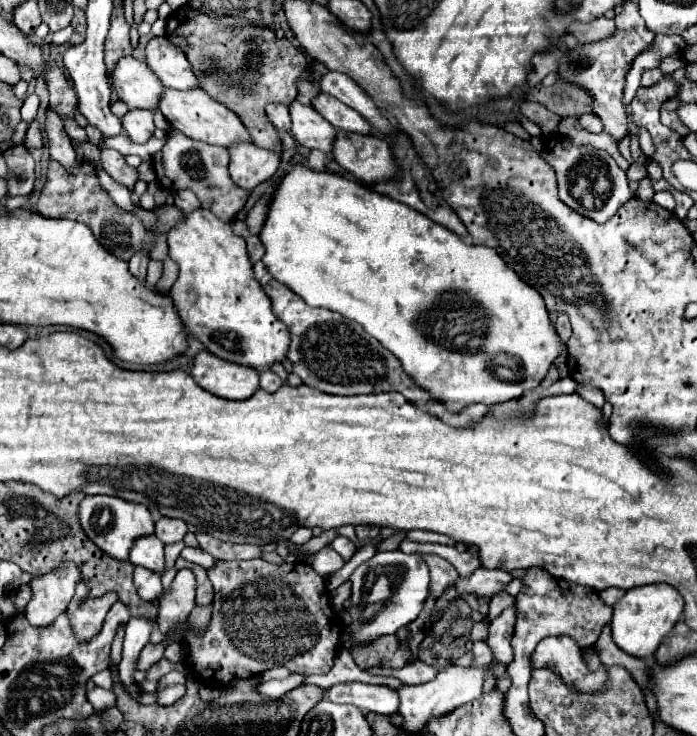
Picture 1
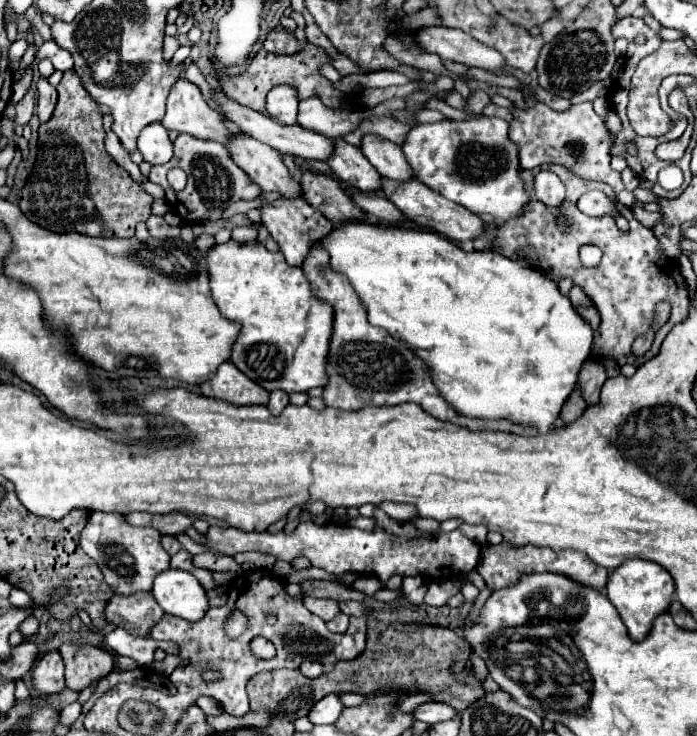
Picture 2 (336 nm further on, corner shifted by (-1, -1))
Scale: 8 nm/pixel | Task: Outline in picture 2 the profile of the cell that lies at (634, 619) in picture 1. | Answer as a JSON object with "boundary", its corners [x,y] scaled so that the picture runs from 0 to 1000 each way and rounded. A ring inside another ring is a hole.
{"boundary":[[[931,761],[894,764],[874,783],[874,791],[871,791],[871,813],[885,826],[888,837],[902,859],[902,867],[908,872],[920,872],[928,867],[940,840],[960,829],[960,823],[966,818],[966,804],[968,804],[968,791],[966,791],[963,780],[951,769],[931,764]]]}

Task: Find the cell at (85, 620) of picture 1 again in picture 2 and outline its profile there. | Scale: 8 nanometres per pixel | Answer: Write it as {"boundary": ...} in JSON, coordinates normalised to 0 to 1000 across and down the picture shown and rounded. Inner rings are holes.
{"boundary":[[[93,870],[85,886],[90,889],[93,899],[93,929],[102,938],[116,940],[122,932],[128,932],[128,927],[145,924],[162,910],[159,891],[131,875]]]}

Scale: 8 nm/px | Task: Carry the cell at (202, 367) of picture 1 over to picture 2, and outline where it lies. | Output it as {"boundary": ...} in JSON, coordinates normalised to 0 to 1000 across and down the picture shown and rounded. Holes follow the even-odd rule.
{"boundary":[[[320,492],[311,500],[311,508],[288,522],[288,533],[303,541],[314,541],[320,546],[337,552],[354,549],[383,549],[386,533],[372,522],[360,519],[349,505],[343,505],[331,492]]]}

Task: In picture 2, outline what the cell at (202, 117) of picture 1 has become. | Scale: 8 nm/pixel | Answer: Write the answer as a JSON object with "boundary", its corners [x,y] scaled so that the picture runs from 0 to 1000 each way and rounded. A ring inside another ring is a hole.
{"boundary":[[[337,179],[326,193],[326,204],[331,217],[354,234],[377,261],[400,261],[412,269],[432,264],[429,247],[415,239],[403,209],[389,198],[374,196],[352,179]]]}

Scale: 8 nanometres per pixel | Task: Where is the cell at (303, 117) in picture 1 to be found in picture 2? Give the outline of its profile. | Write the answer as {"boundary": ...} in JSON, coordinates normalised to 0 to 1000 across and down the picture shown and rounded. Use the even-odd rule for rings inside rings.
{"boundary":[[[478,188],[478,209],[469,215],[469,223],[506,255],[518,261],[544,258],[544,234],[529,223],[512,198],[498,196],[492,188]]]}

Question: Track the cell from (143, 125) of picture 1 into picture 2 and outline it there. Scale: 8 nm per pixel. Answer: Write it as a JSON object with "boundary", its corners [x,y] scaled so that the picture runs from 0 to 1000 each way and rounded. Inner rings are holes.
{"boundary":[[[228,166],[208,171],[197,193],[199,193],[199,207],[214,223],[237,223],[248,212],[248,196],[240,185],[240,177]]]}

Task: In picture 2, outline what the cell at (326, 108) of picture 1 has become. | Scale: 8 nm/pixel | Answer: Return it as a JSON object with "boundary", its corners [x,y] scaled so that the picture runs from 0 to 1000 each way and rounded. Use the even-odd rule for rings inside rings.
{"boundary":[[[524,182],[518,190],[515,204],[527,217],[544,231],[547,239],[564,242],[564,245],[584,245],[593,239],[584,217],[578,215],[575,198],[564,196],[552,188],[544,188],[538,182]]]}

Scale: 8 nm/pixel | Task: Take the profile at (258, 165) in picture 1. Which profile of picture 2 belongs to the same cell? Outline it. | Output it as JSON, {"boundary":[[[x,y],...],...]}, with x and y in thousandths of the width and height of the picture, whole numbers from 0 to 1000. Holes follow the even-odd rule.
{"boundary":[[[435,266],[397,269],[395,274],[377,274],[369,285],[374,288],[374,304],[386,313],[392,326],[400,332],[412,359],[418,361],[435,359],[435,351],[446,340],[446,323],[458,323],[458,318],[469,318],[469,313],[475,313],[475,302],[463,296],[463,291],[458,291],[452,283],[446,283],[435,272]]]}

